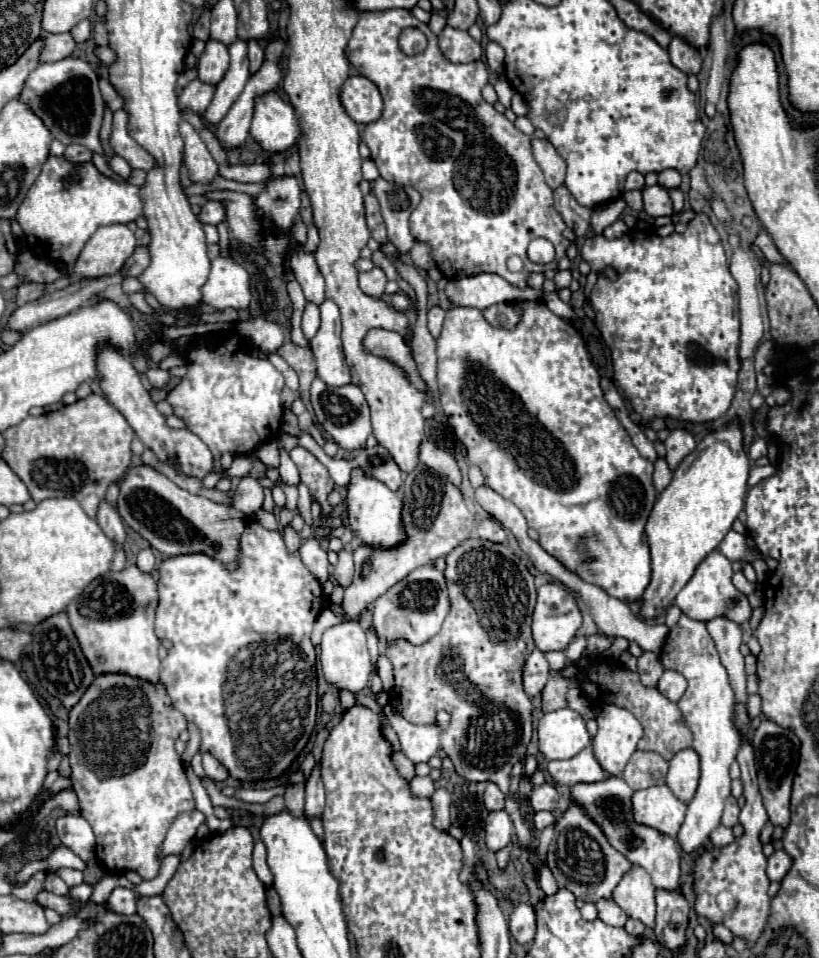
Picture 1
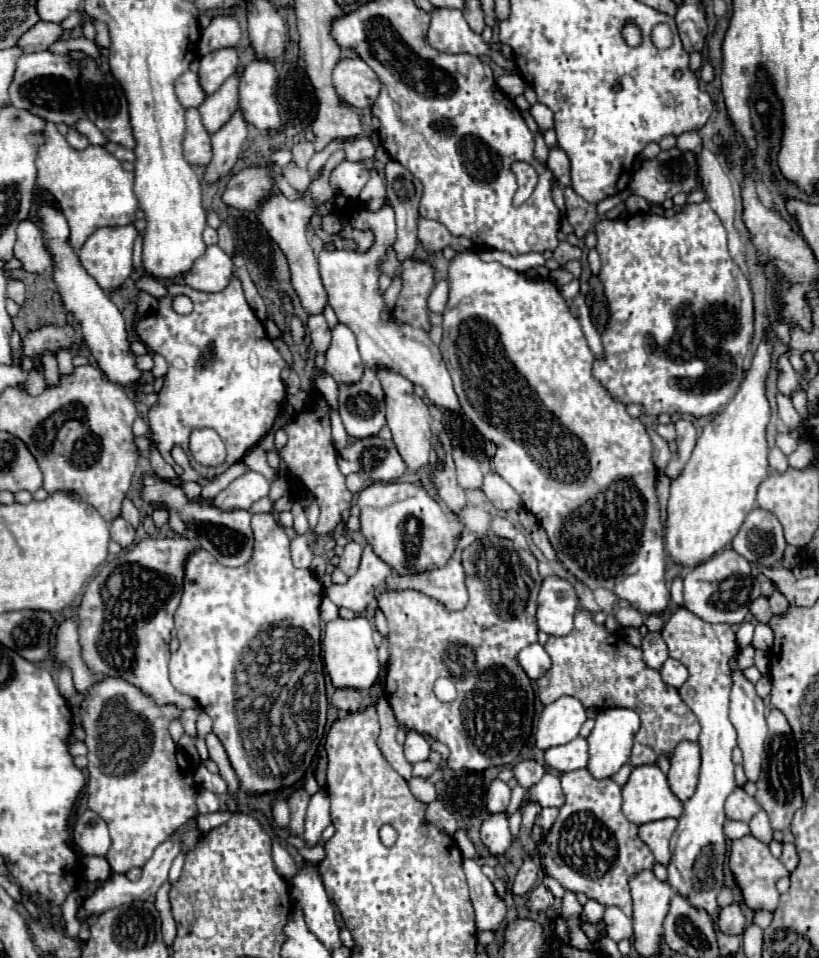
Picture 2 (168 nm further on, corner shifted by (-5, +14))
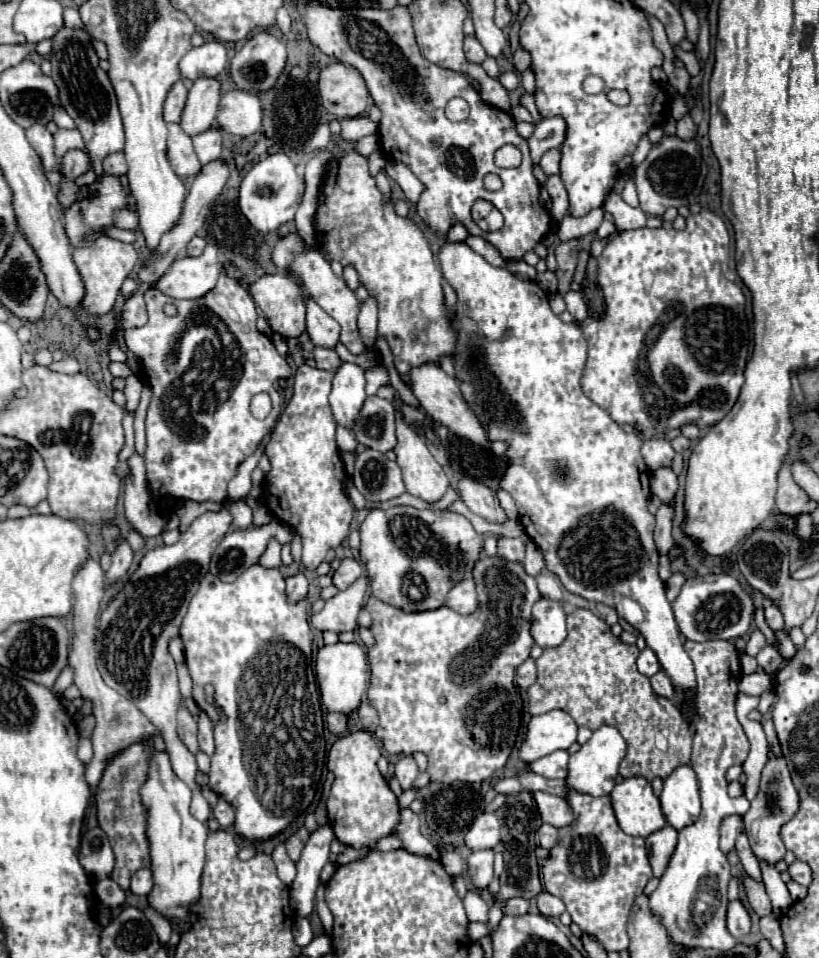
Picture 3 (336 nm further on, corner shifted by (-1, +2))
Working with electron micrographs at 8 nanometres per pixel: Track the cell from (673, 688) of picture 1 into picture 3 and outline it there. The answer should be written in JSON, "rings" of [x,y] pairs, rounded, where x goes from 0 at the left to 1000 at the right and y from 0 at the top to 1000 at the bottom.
{"rings":[[[805,700],[805,703],[800,703],[797,707],[795,707],[795,717],[797,717],[797,721],[802,723],[802,725],[807,725],[807,728],[822,728],[824,725],[824,717],[822,717],[822,713],[819,713],[819,709],[814,707],[814,703],[812,700]]]}

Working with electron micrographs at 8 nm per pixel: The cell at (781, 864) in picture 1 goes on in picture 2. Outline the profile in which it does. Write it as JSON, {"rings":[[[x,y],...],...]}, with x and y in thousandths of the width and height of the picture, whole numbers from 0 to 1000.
{"rings":[[[958,880],[958,882],[956,882],[954,901],[956,901],[956,903],[963,907],[963,909],[973,907],[973,901],[976,901],[976,892],[973,892],[973,886],[971,886],[971,882],[968,882],[968,880]]]}

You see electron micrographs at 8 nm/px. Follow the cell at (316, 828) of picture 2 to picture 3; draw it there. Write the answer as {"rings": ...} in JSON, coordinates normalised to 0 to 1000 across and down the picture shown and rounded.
{"rings":[[[389,861],[380,867],[368,897],[363,899],[363,915],[355,924],[355,945],[363,955],[375,957],[382,951],[385,930],[389,926],[389,911],[402,899],[402,880],[407,878],[404,861]]]}

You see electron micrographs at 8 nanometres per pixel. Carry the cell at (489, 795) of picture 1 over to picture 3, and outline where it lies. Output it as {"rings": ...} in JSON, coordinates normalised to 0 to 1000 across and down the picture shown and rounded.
{"rings":[[[587,849],[587,853],[582,853],[582,857],[575,861],[568,880],[575,888],[582,888],[582,886],[604,884],[609,878],[612,878],[612,872],[609,872],[607,851],[604,849]]]}

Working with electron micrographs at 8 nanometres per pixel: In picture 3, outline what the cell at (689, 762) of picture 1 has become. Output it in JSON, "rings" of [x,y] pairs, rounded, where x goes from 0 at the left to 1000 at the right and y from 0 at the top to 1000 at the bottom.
{"rings":[[[829,799],[812,813],[805,834],[817,861],[822,861],[827,867],[844,861],[856,847],[849,805],[841,799]]]}

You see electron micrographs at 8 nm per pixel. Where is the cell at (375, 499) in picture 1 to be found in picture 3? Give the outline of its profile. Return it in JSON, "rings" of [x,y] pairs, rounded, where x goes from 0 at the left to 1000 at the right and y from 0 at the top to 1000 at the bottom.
{"rings":[[[458,529],[451,533],[448,542],[438,550],[441,554],[441,588],[448,592],[448,602],[453,606],[453,619],[495,638],[519,638],[534,636],[543,629],[543,619],[565,604],[575,604],[578,588],[587,579],[587,563],[578,548],[558,535],[536,531],[507,531],[507,529]]]}

